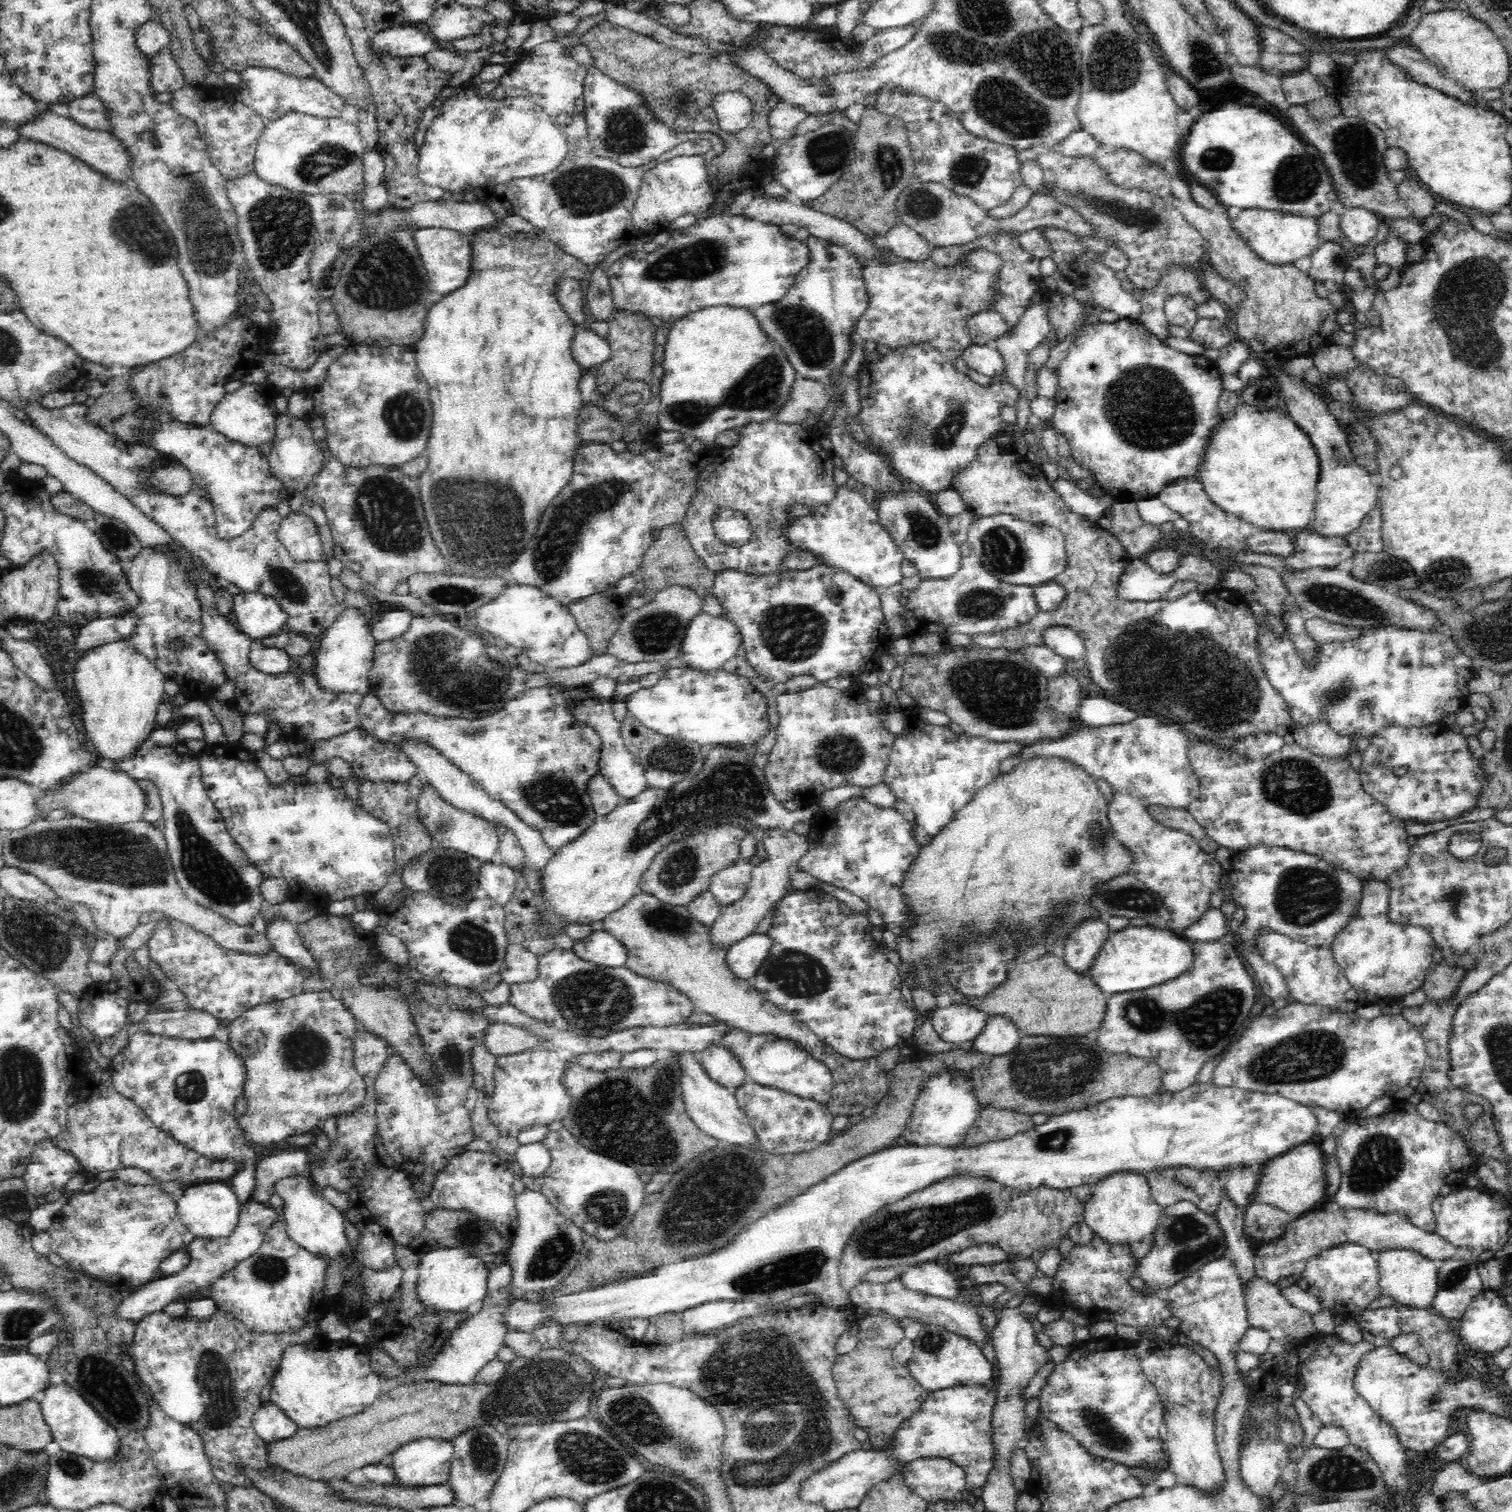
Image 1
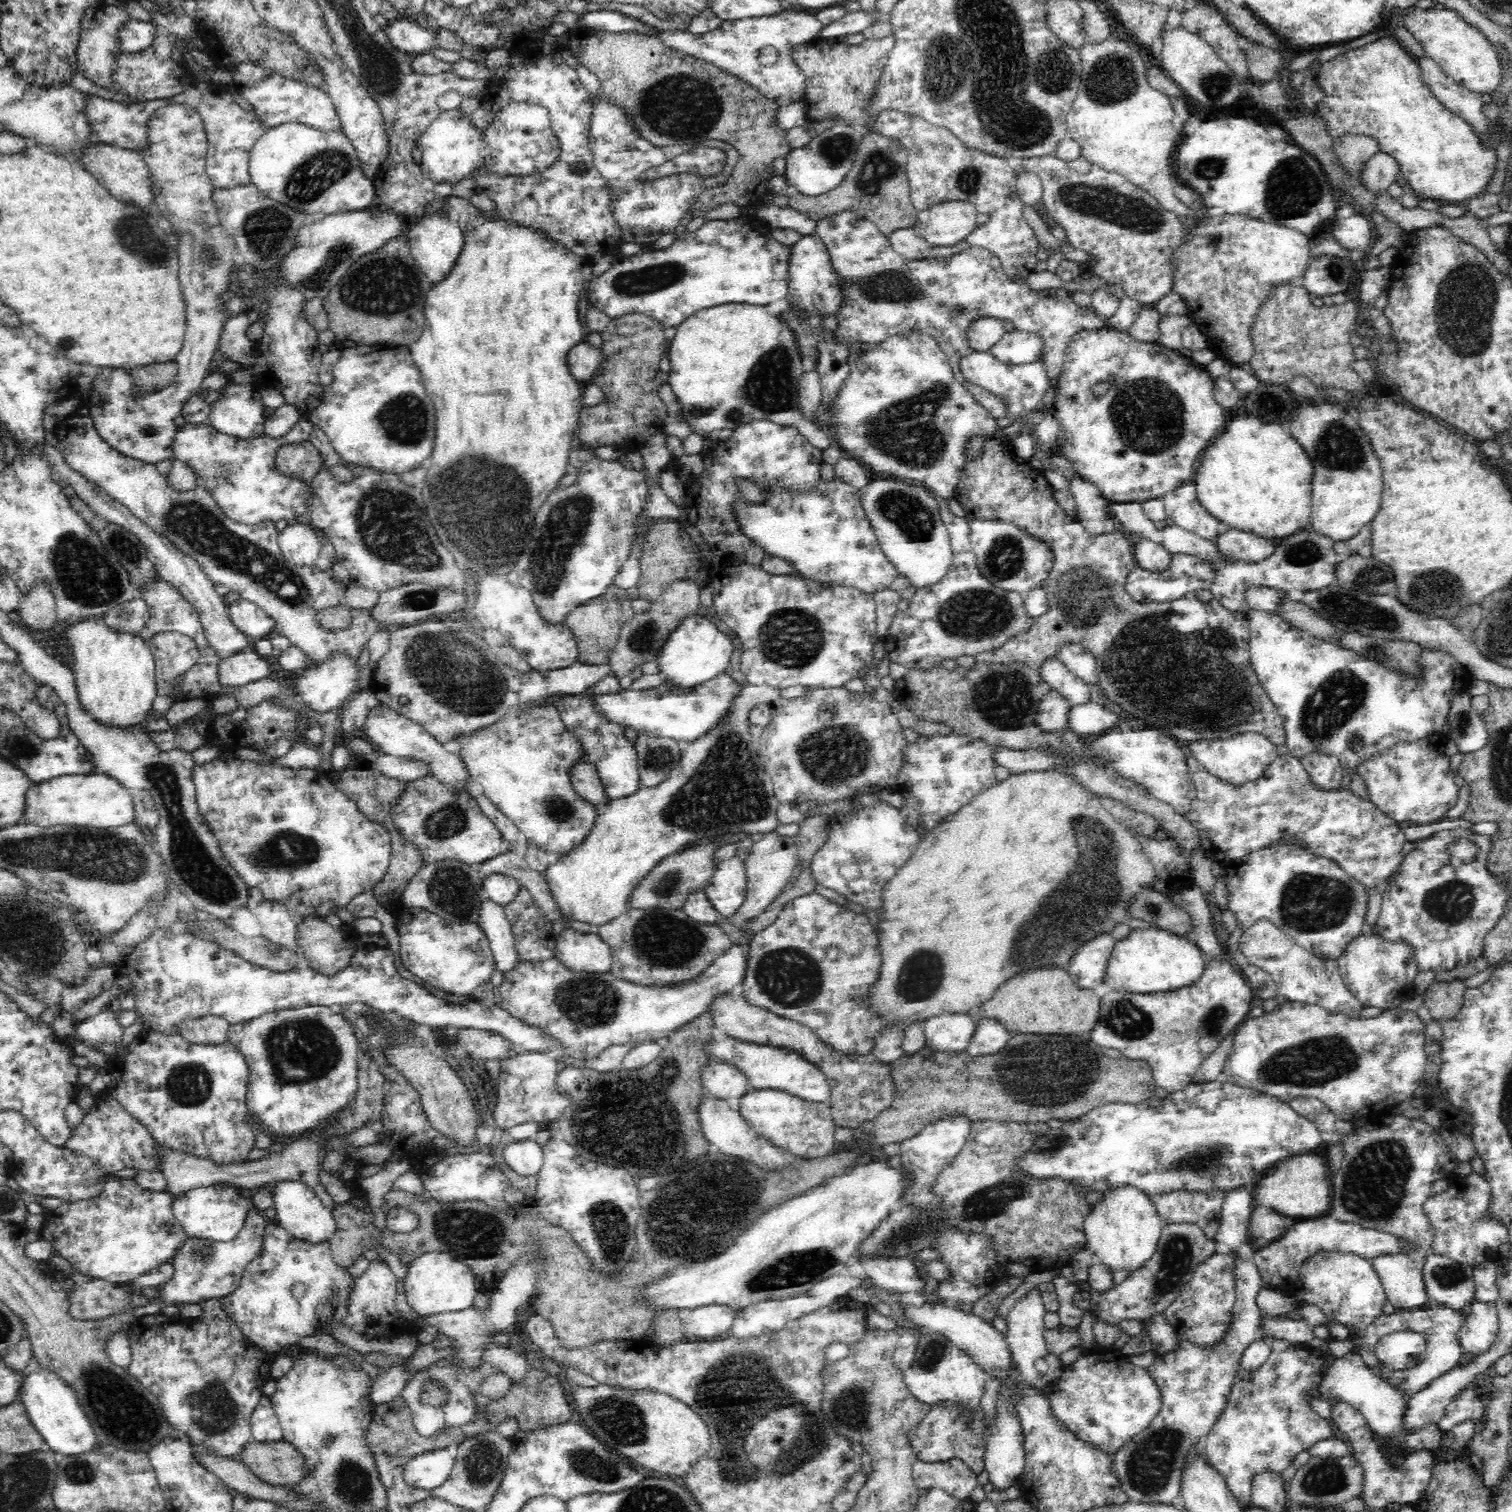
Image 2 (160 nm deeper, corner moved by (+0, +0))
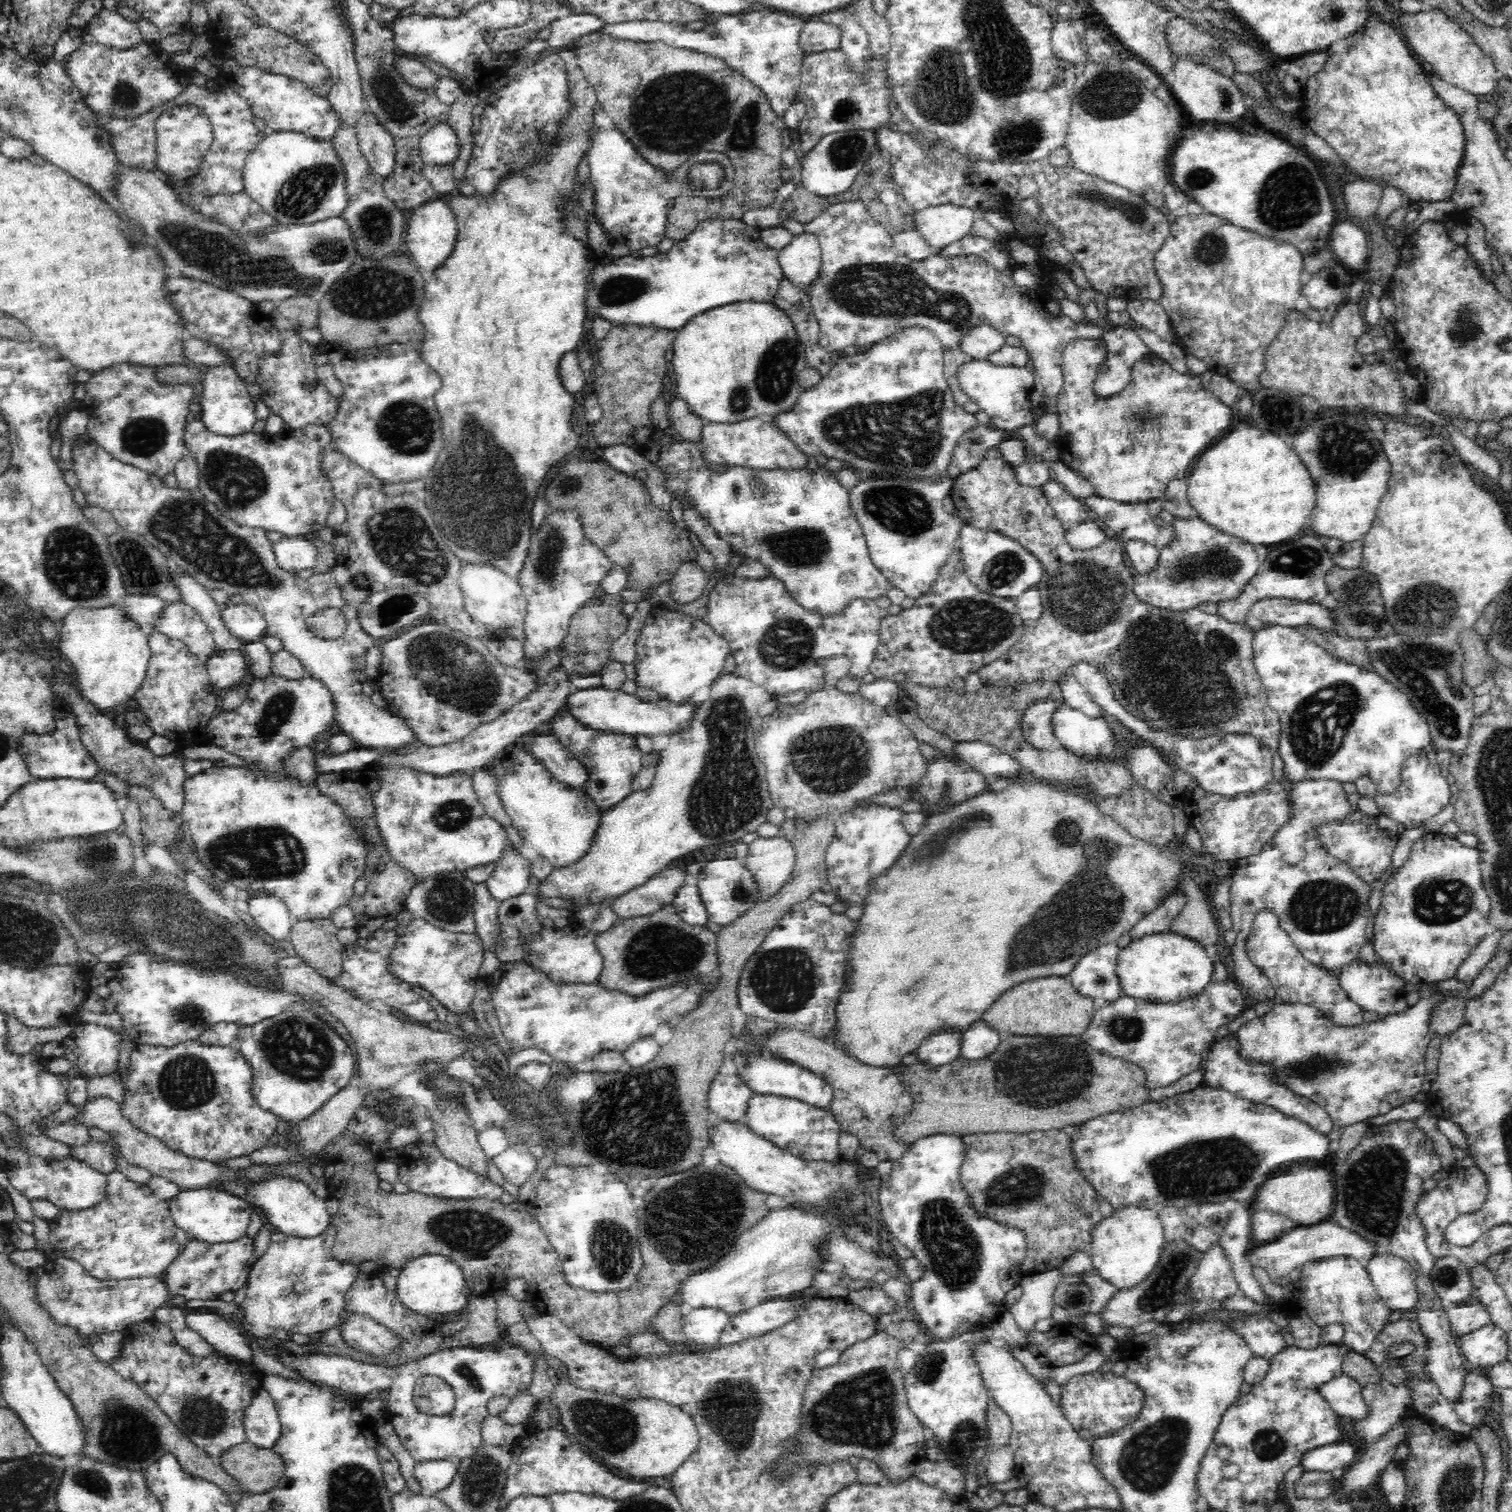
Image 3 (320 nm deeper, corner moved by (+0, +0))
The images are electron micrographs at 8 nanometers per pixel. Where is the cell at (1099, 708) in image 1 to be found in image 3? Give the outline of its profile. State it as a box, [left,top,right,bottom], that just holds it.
[1052,702,1116,757]

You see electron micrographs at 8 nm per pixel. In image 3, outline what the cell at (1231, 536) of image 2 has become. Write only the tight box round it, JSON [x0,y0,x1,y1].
[1133,517,1271,610]

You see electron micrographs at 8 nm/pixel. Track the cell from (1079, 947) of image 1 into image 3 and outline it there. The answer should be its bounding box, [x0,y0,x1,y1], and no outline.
[1068,944,1123,1003]

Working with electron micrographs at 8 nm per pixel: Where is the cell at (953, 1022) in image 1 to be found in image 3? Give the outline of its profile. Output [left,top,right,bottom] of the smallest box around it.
[916,1028,963,1066]

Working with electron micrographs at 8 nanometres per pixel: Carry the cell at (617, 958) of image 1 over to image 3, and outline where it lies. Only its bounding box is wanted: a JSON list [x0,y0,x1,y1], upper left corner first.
[524,925,604,982]

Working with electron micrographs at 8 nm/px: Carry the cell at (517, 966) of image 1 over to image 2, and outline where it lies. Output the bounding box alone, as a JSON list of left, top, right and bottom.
[478,900,522,974]

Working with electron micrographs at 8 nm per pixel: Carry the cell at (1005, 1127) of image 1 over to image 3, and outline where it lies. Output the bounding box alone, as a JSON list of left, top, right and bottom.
[959,1129,1103,1275]

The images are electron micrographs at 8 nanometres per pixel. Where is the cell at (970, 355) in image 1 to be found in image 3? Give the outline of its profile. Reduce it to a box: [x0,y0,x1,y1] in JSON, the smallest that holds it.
[957,358,1037,431]

